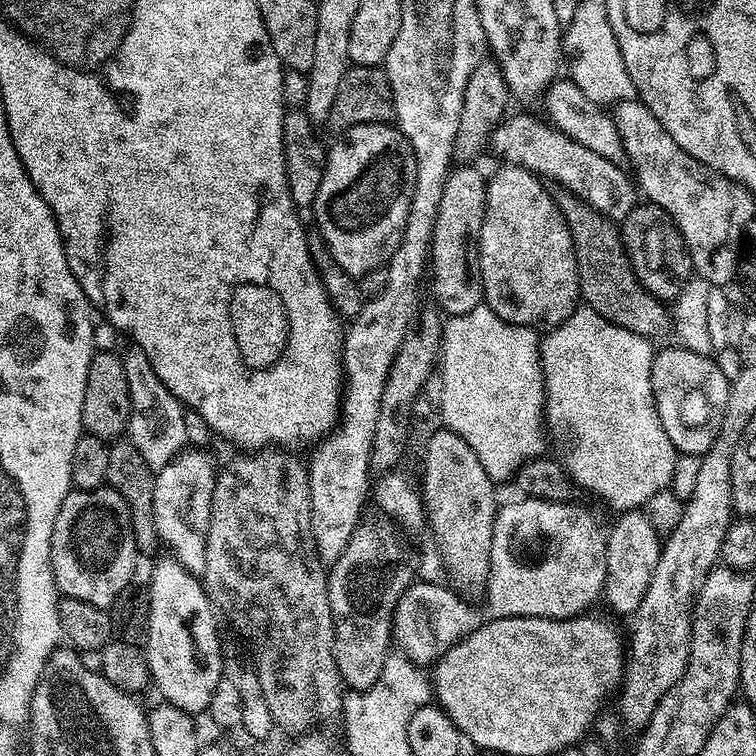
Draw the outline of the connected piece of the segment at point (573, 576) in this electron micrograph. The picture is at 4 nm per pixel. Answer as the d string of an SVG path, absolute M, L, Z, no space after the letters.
M519 498L509 504L501 503L496 510L494 522L494 534L490 546L490 574L486 585L486 597L488 596L488 608L493 617L498 616L537 616L538 618L554 618L565 620L571 616L583 616L589 611L588 608L597 599L601 599L606 580L606 540L605 529L600 529L600 524L584 508L579 508L573 502L561 502L559 500L534 500L531 498Z

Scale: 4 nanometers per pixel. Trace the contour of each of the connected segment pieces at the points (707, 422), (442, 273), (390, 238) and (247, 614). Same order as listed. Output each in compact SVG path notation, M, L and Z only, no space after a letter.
M677 346L677 348L664 348L652 357L652 397L658 410L658 418L676 447L677 453L693 458L699 457L708 451L718 434L718 426L722 426L722 414L728 410L728 385L724 374L716 365L712 356L703 356L694 350Z
M456 166L446 178L442 202L438 202L438 218L432 231L430 278L432 292L440 308L448 316L466 314L482 303L484 287L480 277L480 231L486 210L488 181L476 166Z
M391 123L354 125L337 140L340 141L328 152L328 161L323 161L322 182L310 212L316 215L315 227L319 228L325 239L334 262L346 274L359 278L376 268L385 267L394 250L398 250L398 242L402 242L410 202L414 198L416 159L408 139Z
M275 447L263 450L252 450L247 454L240 454L237 460L232 460L228 465L219 469L216 477L216 485L212 491L212 509L210 510L210 534L206 534L206 570L202 577L205 592L209 600L232 623L232 628L248 643L252 651L254 671L258 681L262 684L262 691L266 696L266 703L272 715L272 723L277 729L285 728L292 734L304 734L309 730L320 726L323 720L331 716L339 717L344 707L346 685L340 678L338 662L334 658L334 622L330 610L330 598L328 597L328 572L325 561L320 559L316 543L314 542L314 530L312 529L312 503L310 502L310 486L308 485L308 469L305 461L299 460L299 455L288 450L277 450Z

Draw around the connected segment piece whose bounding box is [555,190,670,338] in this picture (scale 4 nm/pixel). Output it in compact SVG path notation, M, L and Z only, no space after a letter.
M560 190L555 193L556 204L564 215L566 226L576 255L580 299L593 308L602 318L622 326L639 336L656 338L659 332L670 328L670 308L659 296L647 291L630 266L630 258L624 249L620 229L586 200L571 192Z

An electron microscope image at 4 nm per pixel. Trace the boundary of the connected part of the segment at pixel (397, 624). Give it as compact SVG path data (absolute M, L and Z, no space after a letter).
M413 582L402 594L398 606L392 615L392 638L397 648L413 663L421 666L431 665L442 658L446 650L450 650L463 637L478 630L482 623L480 612L471 608L467 599L461 598L447 583L444 582Z

